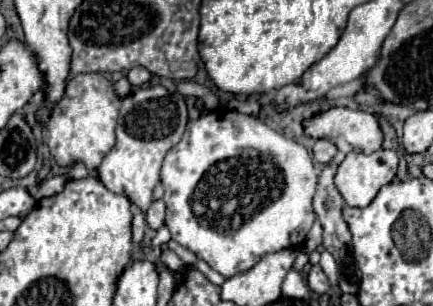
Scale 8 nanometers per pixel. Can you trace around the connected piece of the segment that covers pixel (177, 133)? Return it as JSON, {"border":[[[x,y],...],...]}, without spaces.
{"border":[[[164,85],[134,89],[122,101],[116,125],[116,145],[100,163],[98,179],[112,193],[128,195],[138,209],[146,211],[152,203],[152,189],[160,183],[164,155],[182,139],[186,123],[188,107],[180,93],[170,93]]]}

